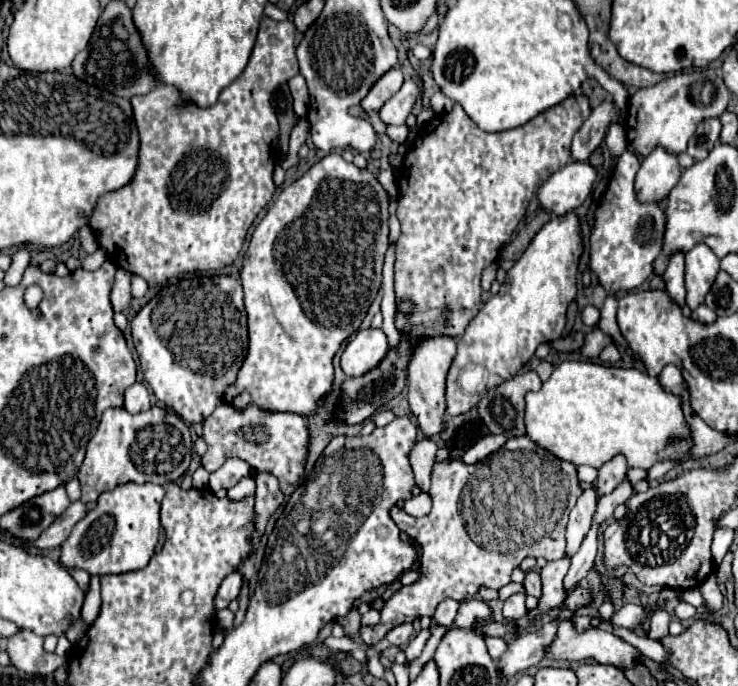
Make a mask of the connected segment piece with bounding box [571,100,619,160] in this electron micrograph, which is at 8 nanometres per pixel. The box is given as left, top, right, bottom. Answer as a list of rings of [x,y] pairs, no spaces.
[[[613,100],[601,102],[573,138],[573,144],[571,144],[573,160],[587,160],[589,154],[605,138],[609,124],[613,124],[617,120],[619,120],[619,108],[613,104]]]

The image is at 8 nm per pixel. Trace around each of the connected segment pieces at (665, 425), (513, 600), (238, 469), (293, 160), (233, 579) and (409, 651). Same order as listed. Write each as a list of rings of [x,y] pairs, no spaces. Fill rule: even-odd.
[[[567,360],[561,362],[547,382],[543,382],[541,390],[527,392],[525,396],[525,430],[527,436],[541,448],[549,450],[561,460],[573,464],[589,464],[601,468],[607,460],[617,454],[623,454],[629,462],[629,468],[651,468],[659,460],[675,460],[681,458],[691,448],[691,434],[685,422],[679,398],[665,392],[657,378],[651,378],[645,372],[635,368],[615,368],[603,366],[595,362],[583,360]],[[671,436],[683,436],[681,442],[669,444]]]
[[[517,592],[517,594],[513,594],[513,596],[509,596],[509,598],[505,600],[503,616],[505,616],[505,620],[513,622],[513,620],[521,618],[523,614],[527,614],[527,608],[525,608],[525,594]]]
[[[229,458],[229,460],[225,460],[225,464],[219,470],[215,470],[211,474],[211,484],[209,486],[211,486],[213,492],[217,492],[219,488],[229,490],[229,488],[233,488],[233,484],[237,484],[237,480],[241,480],[245,476],[253,476],[255,478],[255,474],[257,472],[245,460]]]
[[[299,118],[297,124],[293,126],[293,130],[291,130],[291,136],[289,136],[289,156],[287,156],[287,160],[281,164],[285,170],[291,168],[291,166],[295,166],[295,164],[299,162],[297,150],[299,150],[299,146],[305,142],[307,134],[309,134],[309,124],[307,124],[305,118]]]
[[[239,572],[229,574],[229,576],[221,582],[219,592],[217,592],[217,596],[215,596],[215,610],[223,610],[223,608],[227,608],[229,602],[235,600],[235,598],[239,596],[241,586],[243,586],[243,578],[241,578],[241,574],[239,574]]]
[[[431,620],[431,626],[429,626],[429,628],[425,628],[425,630],[421,630],[421,632],[419,632],[419,636],[417,636],[417,638],[413,638],[413,640],[407,644],[405,654],[407,654],[407,658],[409,658],[409,660],[415,660],[415,658],[423,652],[425,644],[427,644],[427,640],[431,638],[431,632],[433,632],[435,628],[437,628],[437,622],[435,622],[435,620]]]

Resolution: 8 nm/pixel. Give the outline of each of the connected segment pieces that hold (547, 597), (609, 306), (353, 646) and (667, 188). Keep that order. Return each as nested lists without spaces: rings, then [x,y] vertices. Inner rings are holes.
[[[553,560],[547,562],[547,566],[541,570],[541,582],[543,582],[543,596],[539,598],[539,606],[529,612],[529,620],[535,622],[539,616],[551,612],[553,608],[559,608],[559,604],[565,600],[567,592],[563,590],[563,578],[569,570],[569,560]]]
[[[608,296],[604,302],[603,308],[601,309],[602,311],[600,312],[599,328],[622,345],[629,355],[637,359],[631,348],[629,348],[627,341],[623,338],[616,321],[617,298],[615,296]]]
[[[327,636],[327,638],[323,640],[323,644],[327,646],[328,649],[332,652],[345,651],[350,654],[353,654],[353,658],[355,658],[357,662],[361,662],[363,666],[365,666],[365,662],[367,662],[363,646],[361,646],[359,642],[355,642],[353,638],[347,638],[347,636],[343,636],[343,638],[335,638],[335,636]]]
[[[655,148],[649,156],[643,158],[641,168],[637,172],[635,178],[637,200],[661,202],[677,186],[679,176],[681,166],[677,162],[677,156],[669,154],[665,148]]]

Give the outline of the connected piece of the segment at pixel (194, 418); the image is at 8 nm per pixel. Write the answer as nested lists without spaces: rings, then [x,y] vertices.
[[[197,276],[181,280],[175,286],[165,286],[151,298],[131,322],[133,344],[139,354],[139,364],[147,384],[159,402],[171,408],[185,424],[203,422],[221,404],[223,390],[237,378],[237,372],[247,354],[247,316],[243,306],[243,288],[231,276]]]

